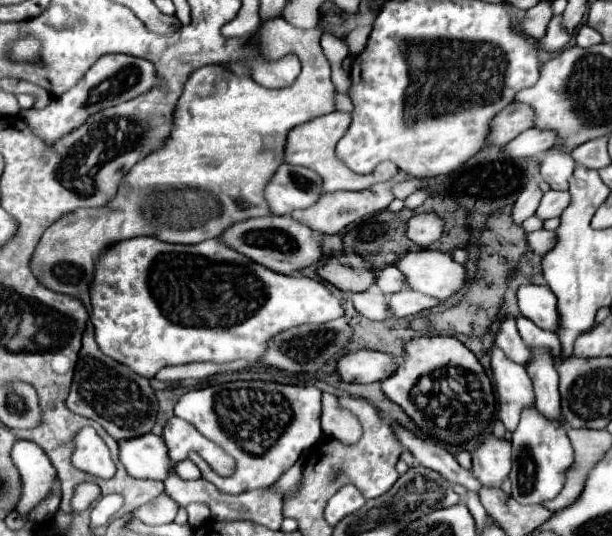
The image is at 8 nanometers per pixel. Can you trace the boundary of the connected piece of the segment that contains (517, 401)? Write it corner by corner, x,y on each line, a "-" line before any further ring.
497,345
491,347
489,355
497,397
497,417
505,423
507,431
513,431
519,423
521,409
535,403
531,379
525,367
513,363

